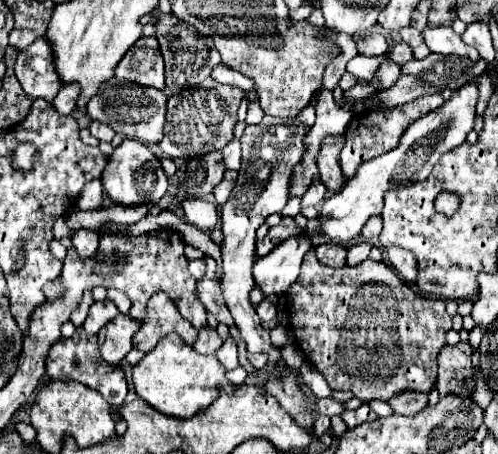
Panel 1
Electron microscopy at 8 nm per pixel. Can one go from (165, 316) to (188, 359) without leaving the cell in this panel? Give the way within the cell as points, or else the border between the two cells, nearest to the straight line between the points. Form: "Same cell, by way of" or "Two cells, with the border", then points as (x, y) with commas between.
Two cells, with the border (146, 354), (152, 351), (164, 337), (173, 332), (180, 335), (184, 343), (193, 346)

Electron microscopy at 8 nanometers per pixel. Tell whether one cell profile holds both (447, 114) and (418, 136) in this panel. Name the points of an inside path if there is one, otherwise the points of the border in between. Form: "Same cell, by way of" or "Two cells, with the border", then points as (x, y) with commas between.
Same cell, by way of (430, 123)

